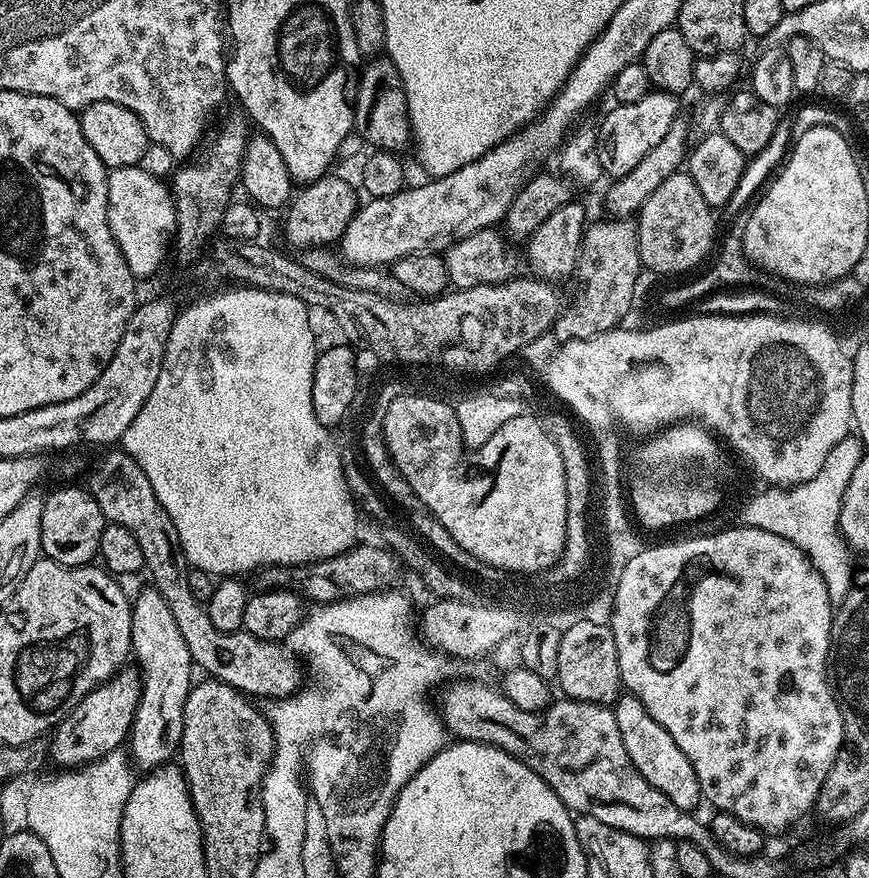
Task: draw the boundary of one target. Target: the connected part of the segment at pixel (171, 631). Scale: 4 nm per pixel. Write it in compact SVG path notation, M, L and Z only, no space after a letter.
M148 588L132 600L132 650L144 671L144 685L138 693L138 710L130 733L130 756L144 770L159 768L177 755L184 725L184 707L194 687L192 655L170 612L162 591Z

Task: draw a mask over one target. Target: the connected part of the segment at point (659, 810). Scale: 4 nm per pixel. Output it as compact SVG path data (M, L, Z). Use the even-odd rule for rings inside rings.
M463 678L453 683L448 690L444 698L442 717L447 731L457 741L469 740L475 744L489 744L501 748L503 752L522 762L526 768L534 770L534 774L542 777L550 786L550 790L558 794L560 801L573 814L593 816L598 818L598 822L606 822L606 826L614 826L618 830L639 836L645 842L676 842L681 839L680 819L685 819L686 814L635 768L632 757L626 752L618 718L611 707L573 698L556 698L543 712L531 712L514 706L514 702L510 702L510 698L506 698L499 687L491 688L480 680Z

